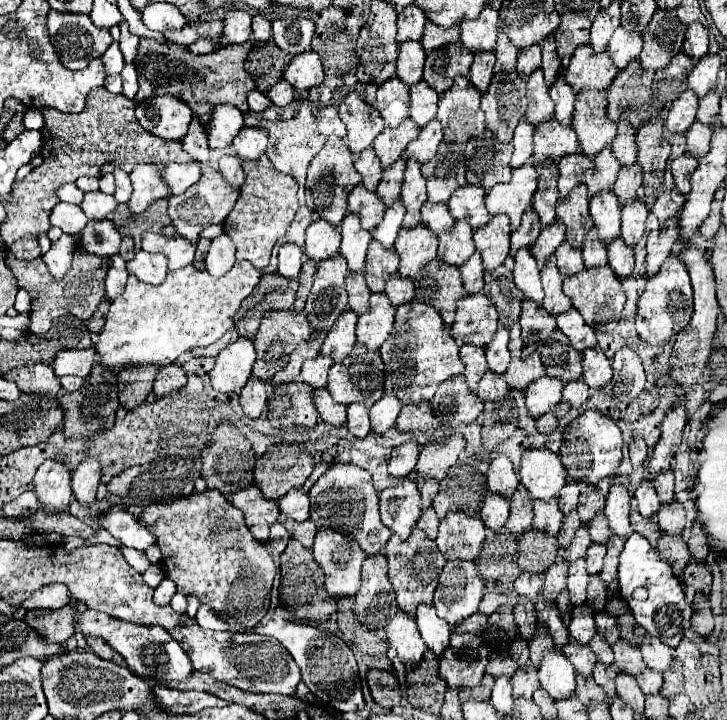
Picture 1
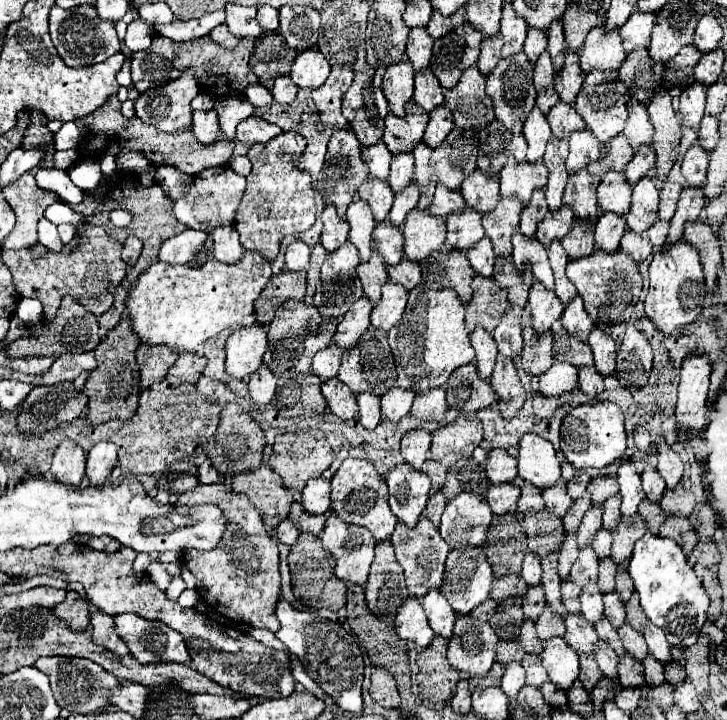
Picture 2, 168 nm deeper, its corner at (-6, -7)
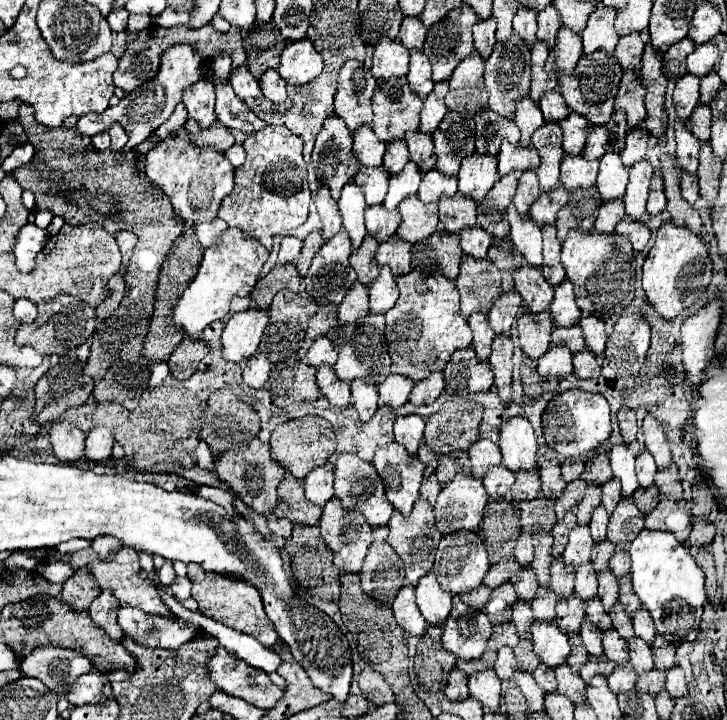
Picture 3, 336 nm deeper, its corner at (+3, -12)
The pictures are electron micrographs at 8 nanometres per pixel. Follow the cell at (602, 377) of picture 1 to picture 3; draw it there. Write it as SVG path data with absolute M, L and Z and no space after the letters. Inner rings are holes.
M583 316L579 322L583 336L585 336L585 344L587 348L595 354L601 356L605 352L605 342L607 342L607 332L605 332L605 324L593 316Z

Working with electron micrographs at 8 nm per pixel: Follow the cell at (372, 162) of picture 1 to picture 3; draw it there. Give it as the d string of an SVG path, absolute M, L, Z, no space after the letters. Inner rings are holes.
M361 126L355 134L353 134L355 142L353 142L353 156L367 168L377 168L383 164L383 154L385 154L385 144L381 144L381 140L377 140L377 136L373 134L371 126Z

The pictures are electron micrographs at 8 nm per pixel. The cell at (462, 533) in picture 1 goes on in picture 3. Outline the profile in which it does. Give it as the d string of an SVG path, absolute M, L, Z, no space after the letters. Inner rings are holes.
M457 474L439 494L435 504L435 524L441 534L457 530L475 532L487 504L483 482L475 476Z

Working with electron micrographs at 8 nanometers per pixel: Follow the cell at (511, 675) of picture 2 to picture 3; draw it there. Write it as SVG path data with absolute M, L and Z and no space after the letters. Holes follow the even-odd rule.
M503 646L499 648L497 652L497 662L495 662L495 672L499 676L501 682L509 680L513 676L513 672L517 670L517 662L515 662L515 656L513 656L513 650L509 646Z

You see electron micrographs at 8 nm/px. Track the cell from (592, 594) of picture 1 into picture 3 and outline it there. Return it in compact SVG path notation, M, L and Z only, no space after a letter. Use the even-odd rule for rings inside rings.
M603 540L601 544L597 544L597 546L593 548L591 564L593 564L593 568L595 568L597 574L603 574L603 572L607 570L609 560L611 560L611 556L613 556L613 550L615 550L615 548L613 548L611 544L607 544L607 540Z

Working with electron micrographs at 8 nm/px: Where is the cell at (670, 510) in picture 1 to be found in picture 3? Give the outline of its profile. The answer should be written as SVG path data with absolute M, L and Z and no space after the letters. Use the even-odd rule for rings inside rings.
M671 464L665 470L657 470L655 476L655 484L659 488L659 494L663 498L673 498L673 500L683 500L683 488L681 488L681 480L677 474L677 466Z

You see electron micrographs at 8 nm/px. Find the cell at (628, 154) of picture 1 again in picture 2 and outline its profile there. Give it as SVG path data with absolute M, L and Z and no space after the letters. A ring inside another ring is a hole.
M634 97L628 99L628 121L624 127L624 135L630 139L630 145L634 149L640 149L642 145L652 143L654 127L648 119L648 111L642 103L638 103Z

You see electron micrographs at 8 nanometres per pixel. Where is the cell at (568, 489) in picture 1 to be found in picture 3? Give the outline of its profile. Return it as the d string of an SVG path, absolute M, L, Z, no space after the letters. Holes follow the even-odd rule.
M581 460L565 462L565 464L561 466L561 476L563 476L563 480L569 484L569 482L577 480L577 478L583 474L583 468L585 468L585 464L583 464Z

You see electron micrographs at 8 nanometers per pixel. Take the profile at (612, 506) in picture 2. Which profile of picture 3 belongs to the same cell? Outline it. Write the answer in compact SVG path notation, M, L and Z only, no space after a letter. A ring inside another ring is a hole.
M611 480L607 486L603 486L603 496L601 496L601 506L607 508L607 512L611 514L615 510L615 506L621 500L621 484L619 480Z

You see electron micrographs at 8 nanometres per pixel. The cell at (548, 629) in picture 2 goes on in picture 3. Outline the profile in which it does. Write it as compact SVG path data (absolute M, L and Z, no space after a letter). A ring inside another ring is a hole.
M551 588L537 590L537 596L531 602L531 610L533 610L533 618L535 622L553 622L555 616L555 604L557 604L557 596Z

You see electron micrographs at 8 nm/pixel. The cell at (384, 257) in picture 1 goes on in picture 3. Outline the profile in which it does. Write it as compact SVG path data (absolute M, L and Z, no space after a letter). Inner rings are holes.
M383 206L367 208L367 212L365 212L365 228L367 228L369 236L373 236L379 244L393 238L399 222L401 222L399 212L385 212Z

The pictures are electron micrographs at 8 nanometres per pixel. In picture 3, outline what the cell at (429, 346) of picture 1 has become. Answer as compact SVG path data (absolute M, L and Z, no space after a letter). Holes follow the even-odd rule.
M409 272L405 276L399 276L397 284L399 284L401 296L395 302L395 306L389 310L389 314L385 314L385 318L387 318L385 340L387 340L391 360L393 360L393 372L397 372L413 382L421 382L421 380L429 378L433 372L441 372L455 350L469 348L473 336L471 336L471 328L469 328L467 320L461 318L459 292L451 280L447 280L441 274L423 276L419 272Z

